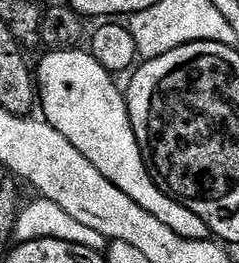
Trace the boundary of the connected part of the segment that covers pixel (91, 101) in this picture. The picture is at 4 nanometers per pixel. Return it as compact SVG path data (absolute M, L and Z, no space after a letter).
M80 49L77 51L47 51L44 54L44 59L39 63L39 71L37 67L37 95L41 100L41 107L43 103L43 111L45 114L45 119L48 123L51 124L53 129L57 130L61 133L61 136L67 137L69 139L70 144L75 145L77 149L81 151L104 174L109 181L113 183L117 187L117 189L121 189L126 196L130 197L133 201L137 201L137 205L141 205L141 209L145 209L146 213L153 213L153 217L157 217L157 221L163 222L165 226L169 229L173 229L173 233L177 233L181 237L189 237L190 240L201 240L201 239L211 239L212 234L209 228L205 225L205 221L201 221L201 217L197 217L197 213L193 213L193 209L189 209L183 203L178 203L176 199L173 197L169 197L160 187L157 186L156 183L151 179L151 174L149 173L149 169L145 165L145 161L143 160L143 154L141 153L141 149L137 145L137 137L133 133L133 129L131 128L131 118L129 117L129 113L127 112L127 104L125 102L124 96L121 94L120 88L119 91L115 88L115 83L113 80L112 72L106 71L106 69L98 63L97 60L91 56L86 50Z

